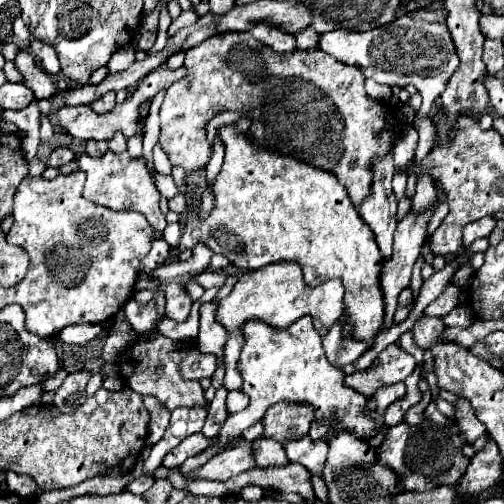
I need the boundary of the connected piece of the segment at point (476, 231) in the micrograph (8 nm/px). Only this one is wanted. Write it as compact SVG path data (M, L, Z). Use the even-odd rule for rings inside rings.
M488 216L488 218L480 218L476 222L470 222L464 228L464 246L470 246L474 240L478 238L486 238L490 236L490 232L496 228L496 218Z

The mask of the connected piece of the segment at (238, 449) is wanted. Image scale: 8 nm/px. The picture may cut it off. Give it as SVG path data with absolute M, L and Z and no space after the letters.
M244 438L238 440L234 448L228 448L220 454L216 454L208 464L204 464L196 476L206 480L228 480L244 470L250 470L256 466L254 460L254 442L248 442Z

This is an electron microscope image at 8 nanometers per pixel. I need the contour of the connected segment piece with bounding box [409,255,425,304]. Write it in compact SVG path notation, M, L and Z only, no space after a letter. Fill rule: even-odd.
M420 255L413 266L412 278L409 286L413 293L413 304L416 302L416 299L419 296L421 286L424 282L421 276L421 269L424 264L424 257Z

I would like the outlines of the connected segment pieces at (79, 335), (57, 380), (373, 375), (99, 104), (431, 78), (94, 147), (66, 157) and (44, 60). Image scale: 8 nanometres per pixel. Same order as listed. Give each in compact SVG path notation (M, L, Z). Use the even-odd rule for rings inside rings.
M101 324L70 325L60 331L58 339L69 345L85 346L102 331Z
M60 370L60 372L56 372L54 376L50 376L48 380L44 380L44 382L40 384L40 386L42 386L42 392L50 392L50 390L54 392L54 390L62 384L62 380L64 380L66 376L68 376L68 372L66 372L66 370Z
M390 344L386 350L378 354L378 358L366 368L358 370L350 376L346 376L344 384L348 384L352 390L360 392L362 396L374 396L374 390L404 382L414 372L414 356L406 354L398 348L398 344Z
M106 92L104 96L100 96L100 100L94 100L94 102L90 104L90 108L92 108L94 112L100 112L100 114L110 112L114 106L116 106L116 92Z
M398 16L392 24L386 24L384 28L374 28L368 32L348 32L348 30L326 32L320 36L320 50L334 56L342 64L362 68L366 78L374 78L380 84L388 84L388 86L412 84L412 86L416 86L416 90L424 98L422 110L420 110L422 116L430 114L434 100L444 92L444 86L448 84L452 72L456 72L456 68L460 64L460 58L456 56L456 46L452 44L452 36L448 32L448 26L444 22L426 22L426 20L416 20L412 16Z
M88 140L86 144L86 154L96 158L96 156L104 156L104 152L108 150L108 142L96 142L96 140Z
M56 148L52 154L50 154L50 160L48 160L48 166L54 166L54 168L60 168L68 162L74 160L74 152L70 148Z
M30 36L28 44L30 44L30 52L36 54L40 66L42 66L48 74L58 74L58 72L60 72L60 62L58 62L56 50L54 50L50 44L46 44L46 42L42 42L42 40L36 40L34 36Z

